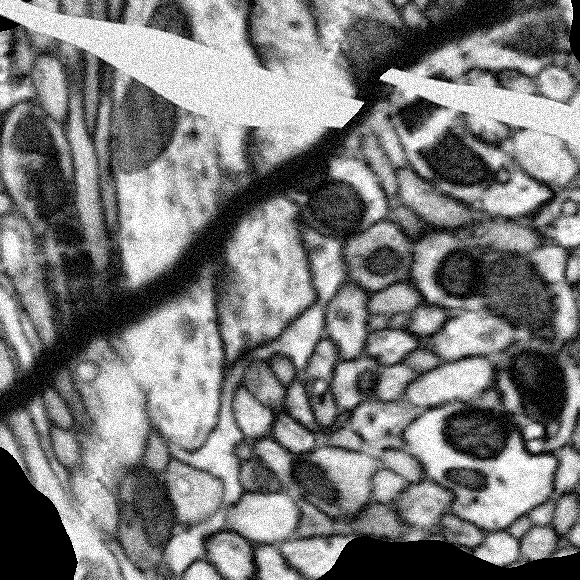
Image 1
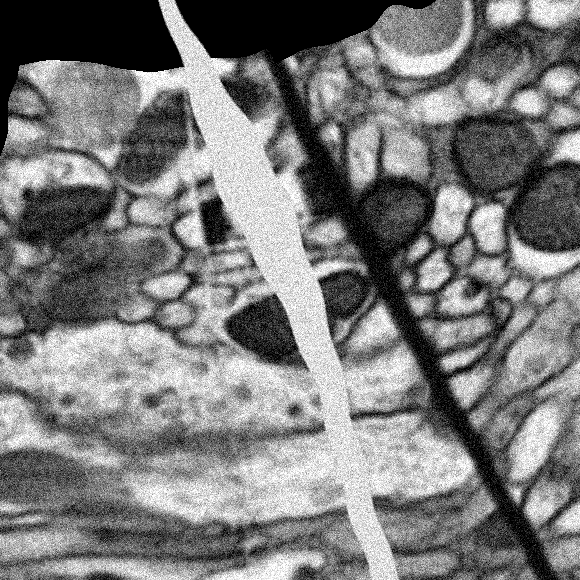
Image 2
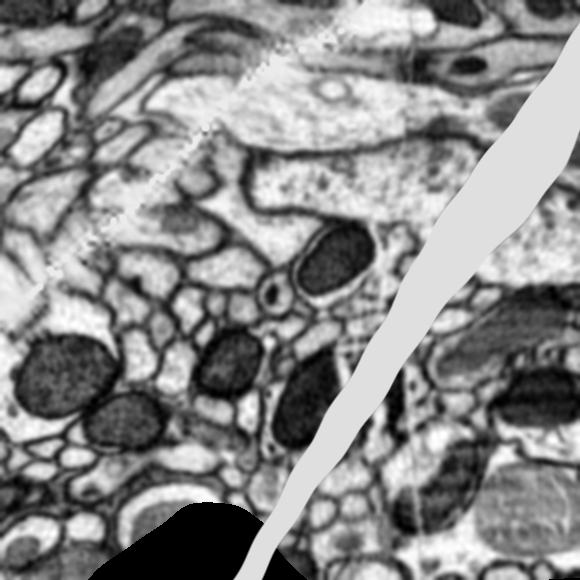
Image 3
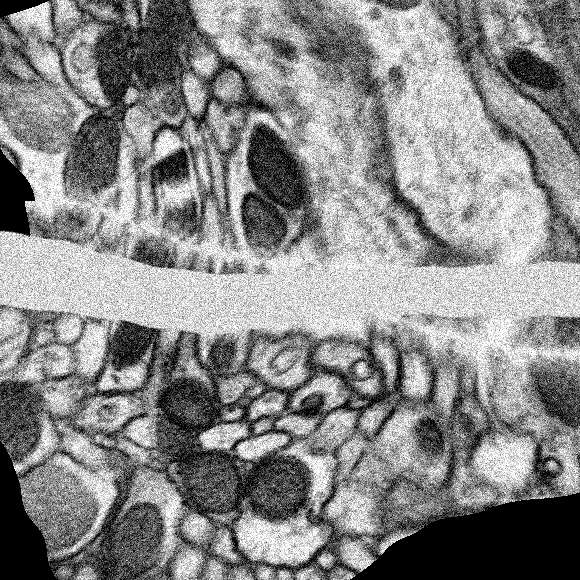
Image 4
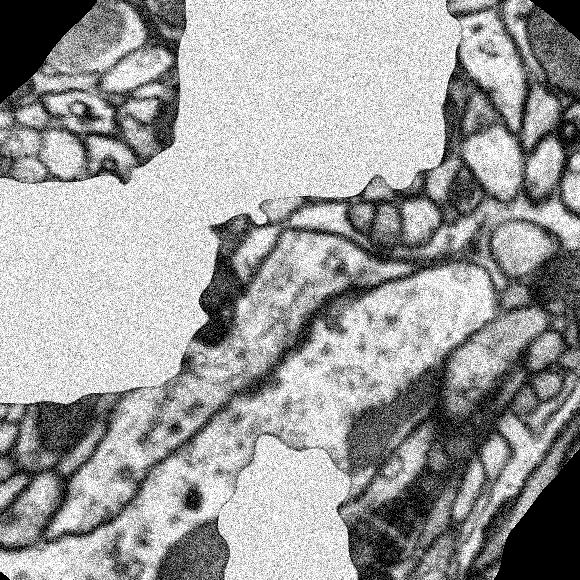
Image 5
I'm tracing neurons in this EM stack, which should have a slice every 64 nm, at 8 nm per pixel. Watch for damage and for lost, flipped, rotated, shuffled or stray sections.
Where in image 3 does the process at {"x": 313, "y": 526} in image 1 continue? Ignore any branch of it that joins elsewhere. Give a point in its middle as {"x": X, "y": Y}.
{"x": 0, "y": 184}

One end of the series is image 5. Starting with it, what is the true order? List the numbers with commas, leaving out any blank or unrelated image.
5, 1, 4, 2, 3

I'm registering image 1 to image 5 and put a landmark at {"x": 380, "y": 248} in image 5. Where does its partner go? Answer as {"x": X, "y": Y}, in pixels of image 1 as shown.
{"x": 252, "y": 367}

